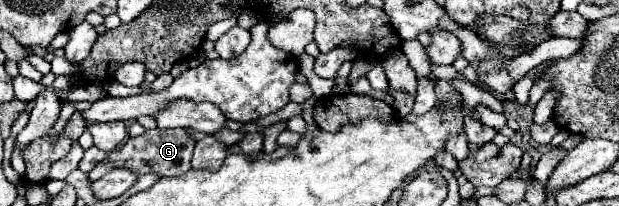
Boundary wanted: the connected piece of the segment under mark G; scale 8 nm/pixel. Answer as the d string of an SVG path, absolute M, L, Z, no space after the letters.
M157 127L153 131L145 131L143 135L139 135L135 139L129 139L127 143L123 143L123 147L107 153L105 161L95 165L95 169L89 173L89 181L97 181L107 171L117 169L117 167L135 169L137 175L157 173L159 177L175 177L175 175L187 173L191 169L193 147L195 147L195 139L187 133L187 129L159 129Z

